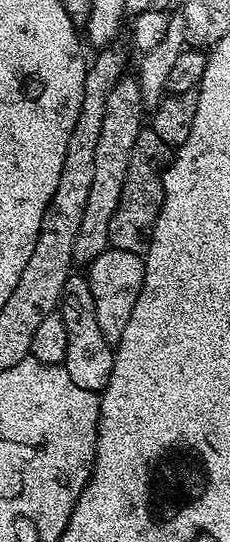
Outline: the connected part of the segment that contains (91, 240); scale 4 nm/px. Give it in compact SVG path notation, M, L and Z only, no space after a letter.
M123 75L112 87L108 103L104 107L104 124L100 127L100 140L96 143L96 168L92 174L92 187L88 191L88 203L84 207L84 219L80 219L80 231L74 244L75 262L95 261L109 246L108 223L120 203L120 191L124 187L124 175L128 171L128 155L132 155L132 143L144 128L142 104L137 76Z

